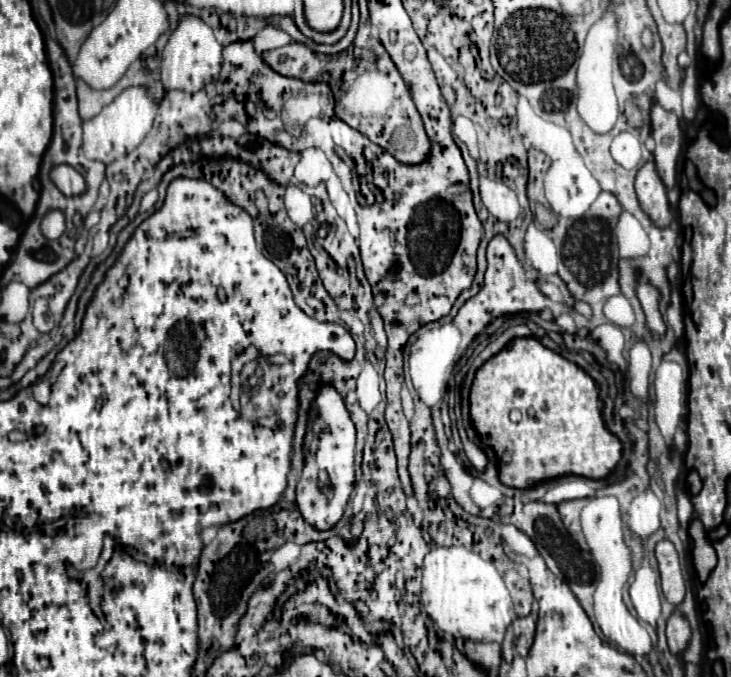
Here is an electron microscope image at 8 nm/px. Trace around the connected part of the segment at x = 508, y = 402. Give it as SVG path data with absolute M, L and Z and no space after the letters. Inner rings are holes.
M534 337L514 339L510 347L506 345L476 371L470 391L470 415L482 441L494 449L498 457L498 477L508 487L530 489L542 481L562 475L604 479L622 457L620 439L606 429L602 419L598 383L582 367L544 347ZM512 409L518 409L522 413L522 419L518 423L512 423L508 417Z

